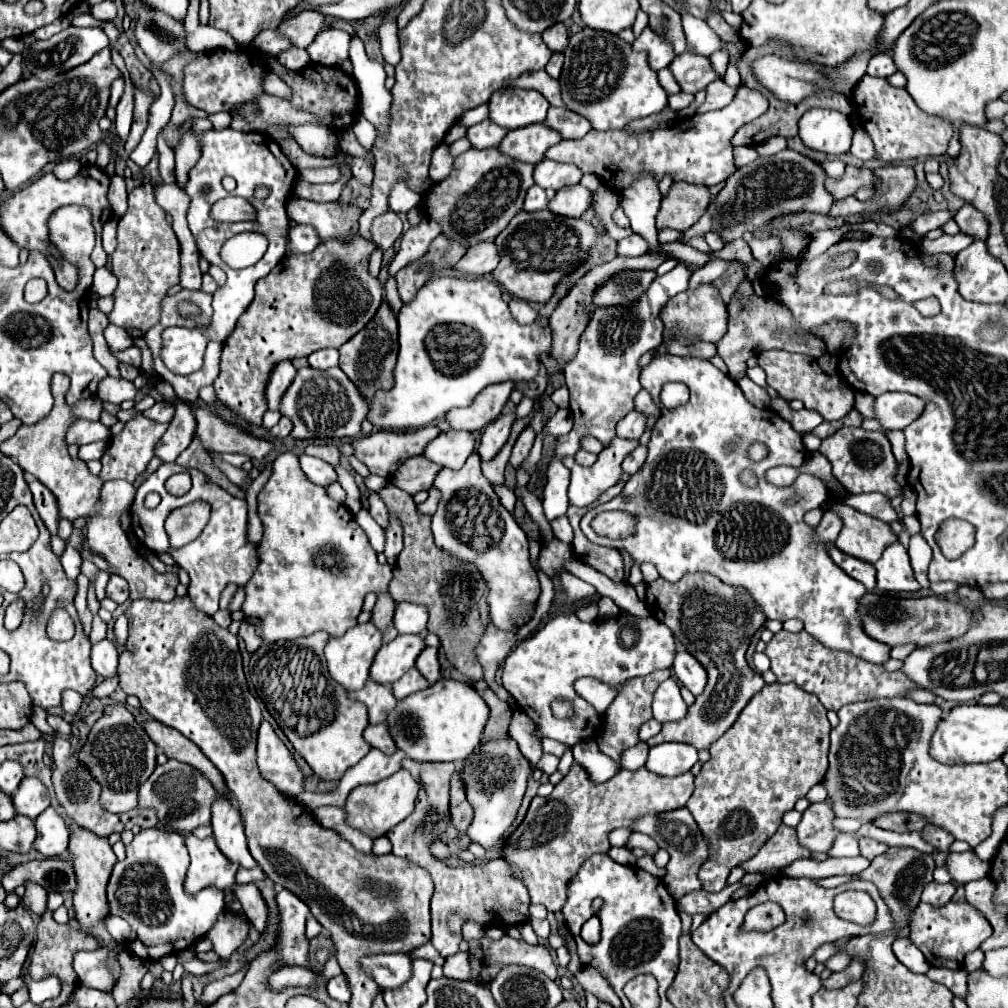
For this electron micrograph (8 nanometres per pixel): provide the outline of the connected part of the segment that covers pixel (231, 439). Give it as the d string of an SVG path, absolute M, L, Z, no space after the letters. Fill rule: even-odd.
M198 408L194 412L194 416L198 422L198 428L196 428L198 436L206 450L214 450L220 454L240 452L250 458L264 460L274 448L270 442L266 442L262 438L254 438L252 434L246 434L244 430L240 430L232 424L226 424L210 408Z

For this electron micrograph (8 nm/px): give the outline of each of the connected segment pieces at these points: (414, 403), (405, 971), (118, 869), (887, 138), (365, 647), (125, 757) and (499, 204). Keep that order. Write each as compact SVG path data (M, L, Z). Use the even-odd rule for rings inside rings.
M432 278L418 290L412 302L400 308L398 324L400 350L394 368L394 388L390 392L378 390L368 412L368 422L384 430L412 430L428 426L448 410L468 406L476 394L490 384L532 380L538 374L538 358L552 350L550 328L540 328L538 324L520 326L512 318L508 304L502 300L500 286L492 278Z
M380 954L362 958L364 970L382 988L400 988L412 978L412 958L408 954Z
M148 828L134 836L126 846L126 858L114 864L108 882L110 914L124 918L130 924L128 950L140 960L156 962L162 956L182 952L200 940L224 910L224 892L204 888L198 896L184 892L188 870L188 850L184 836L166 828Z
M864 76L854 88L854 102L862 114L864 130L874 142L876 158L882 162L904 162L918 156L940 156L946 154L948 142L952 138L952 126L936 116L922 112L906 88L894 88L884 78Z
M370 622L358 624L356 628L350 628L340 638L330 638L328 644L326 644L326 650L324 650L326 660L328 660L328 672L330 672L330 676L340 686L344 686L346 692L364 688L364 684L368 680L368 670L370 670L370 666L374 662L376 652L380 650L380 646L382 646L382 632L376 626L372 626Z
M110 704L104 708L102 718L92 726L86 744L78 752L78 760L90 770L96 782L100 782L100 804L110 812L126 812L136 808L138 788L156 768L156 746L150 742L144 726L138 724L122 704Z
M470 148L454 160L452 176L430 186L422 214L436 220L446 238L456 238L456 242L464 242L466 248L494 240L522 210L526 190L534 184L532 170L532 164L510 160L502 156L498 148Z

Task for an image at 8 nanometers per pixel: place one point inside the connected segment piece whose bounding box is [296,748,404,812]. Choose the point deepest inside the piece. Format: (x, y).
(376, 766)

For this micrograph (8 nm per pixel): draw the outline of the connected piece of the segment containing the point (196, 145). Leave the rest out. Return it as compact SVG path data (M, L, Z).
M186 132L180 140L180 144L176 146L176 182L180 188L184 188L186 180L188 180L188 172L190 168L200 160L200 142L198 136L192 132Z

